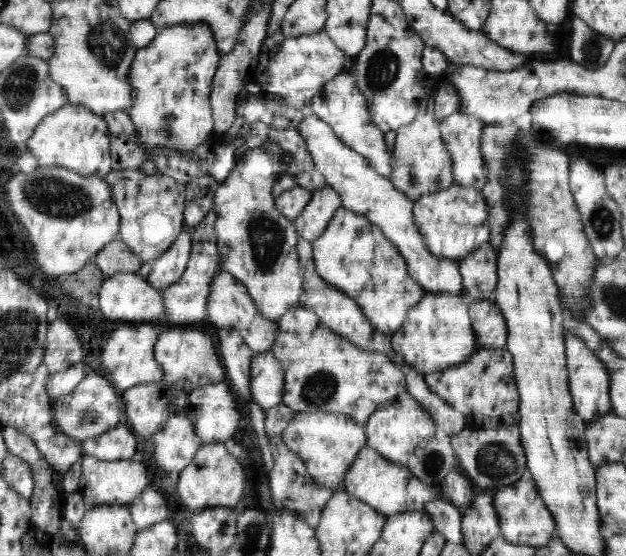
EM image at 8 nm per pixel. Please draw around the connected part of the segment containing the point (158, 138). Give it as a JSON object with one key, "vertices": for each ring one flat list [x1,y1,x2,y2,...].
{"vertices":[[200,21,160,28,149,45,137,49,136,57,130,67,130,85,136,93,136,100,133,101,133,109,129,110,128,115,137,128,137,136,140,136,141,144,157,148,172,145,174,149,185,153,208,141,214,133,210,93,221,56,212,31,208,25]]}

